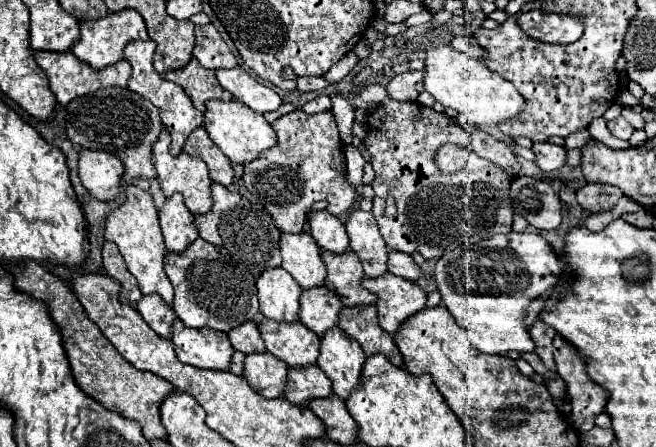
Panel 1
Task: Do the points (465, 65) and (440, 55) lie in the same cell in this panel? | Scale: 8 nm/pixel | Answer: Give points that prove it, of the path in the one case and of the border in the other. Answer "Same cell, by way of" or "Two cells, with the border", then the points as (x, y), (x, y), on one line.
Same cell, by way of (454, 68)

